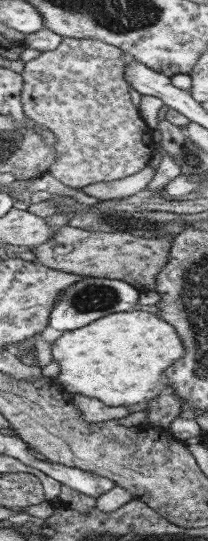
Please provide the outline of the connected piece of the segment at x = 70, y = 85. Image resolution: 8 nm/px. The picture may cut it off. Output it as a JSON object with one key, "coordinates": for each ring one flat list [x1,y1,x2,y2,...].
{"coordinates":[[62,38,54,49,41,52,38,57,24,63,21,72,23,86,19,95,22,113,54,135,55,158,46,172,68,187,122,179,149,165,154,149,152,129,144,124,132,106,128,84,123,78,124,55,122,50,102,41]]}

